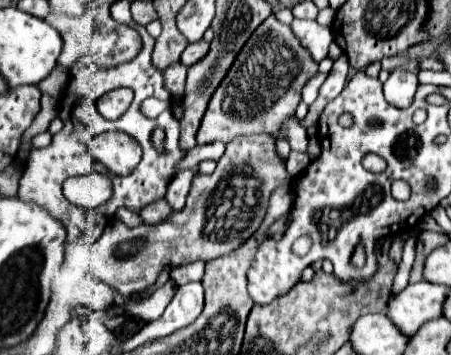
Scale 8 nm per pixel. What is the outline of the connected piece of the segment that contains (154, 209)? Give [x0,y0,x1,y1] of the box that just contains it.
[140,199,174,223]

